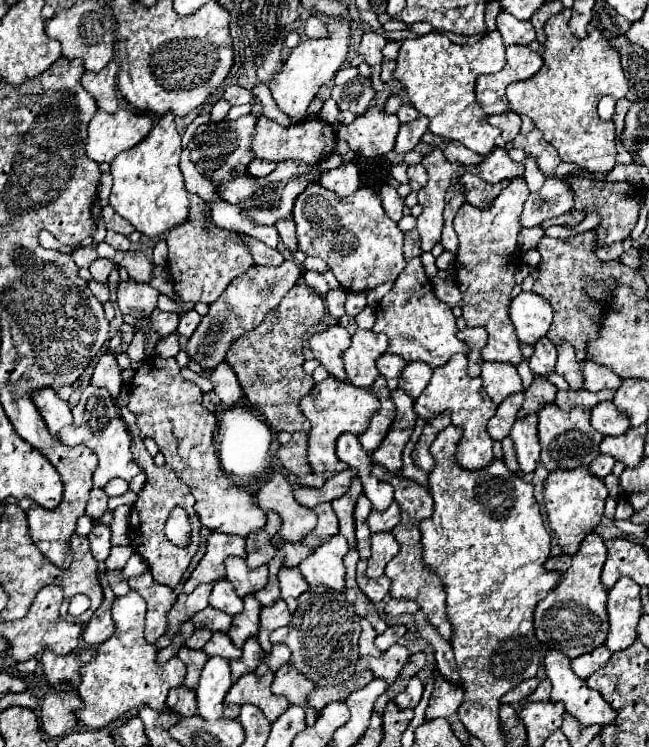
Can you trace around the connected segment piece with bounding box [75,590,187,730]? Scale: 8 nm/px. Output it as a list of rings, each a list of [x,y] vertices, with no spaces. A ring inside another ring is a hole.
[[[129,592],[123,598],[117,598],[113,602],[113,622],[117,632],[99,644],[97,658],[91,660],[81,668],[81,684],[77,688],[77,694],[85,702],[83,710],[77,710],[75,716],[79,722],[83,722],[89,730],[99,730],[109,726],[115,720],[121,720],[131,712],[133,708],[149,706],[157,712],[163,712],[165,700],[171,688],[177,688],[183,684],[187,668],[185,664],[175,656],[163,666],[157,666],[157,646],[147,644],[143,636],[143,620],[145,620],[145,600],[137,592]]]

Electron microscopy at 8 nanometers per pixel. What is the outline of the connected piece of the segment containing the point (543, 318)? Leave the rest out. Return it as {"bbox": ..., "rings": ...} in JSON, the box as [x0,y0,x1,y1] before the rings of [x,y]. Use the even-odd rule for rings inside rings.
{"bbox":[511,292,553,344],"rings":[[[521,292],[511,300],[511,322],[523,344],[535,344],[535,340],[547,334],[553,322],[551,304],[539,294]]]}

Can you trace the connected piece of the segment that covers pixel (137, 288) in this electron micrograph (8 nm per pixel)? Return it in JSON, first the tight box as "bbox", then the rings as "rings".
{"bbox":[117,282,159,318],"rings":[[[121,282],[117,290],[117,304],[123,314],[131,314],[133,318],[149,318],[157,308],[159,292],[149,284],[139,282]]]}

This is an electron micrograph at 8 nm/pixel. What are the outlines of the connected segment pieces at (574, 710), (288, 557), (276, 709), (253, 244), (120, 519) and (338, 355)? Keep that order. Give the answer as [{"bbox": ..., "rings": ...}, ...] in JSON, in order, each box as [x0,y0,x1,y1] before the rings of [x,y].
[{"bbox":[545,650,617,728],"rings":[[[551,650],[547,656],[545,656],[545,668],[547,668],[547,678],[551,680],[553,684],[553,692],[551,692],[551,700],[553,702],[563,702],[565,708],[567,708],[567,714],[571,714],[573,718],[577,718],[577,722],[587,728],[587,726],[593,726],[593,724],[599,724],[599,726],[605,726],[605,724],[611,724],[615,718],[617,718],[617,712],[611,708],[611,704],[607,704],[603,700],[603,696],[589,688],[585,680],[577,678],[571,670],[571,660],[567,656],[563,656],[563,652],[559,650]]]},{"bbox":[281,542,313,568],"rings":[[[283,542],[281,550],[285,552],[285,566],[287,568],[299,566],[301,560],[305,560],[307,556],[311,556],[311,552],[313,552],[313,548],[305,546],[305,544],[289,544],[289,542]]]},{"bbox":[225,672,289,722],"rings":[[[267,672],[263,678],[257,678],[255,674],[241,676],[225,696],[225,704],[253,704],[265,714],[269,722],[275,722],[289,708],[289,702],[283,700],[283,696],[275,696],[271,692],[271,680],[271,672]]]},{"bbox":[243,236,285,266],"rings":[[[243,236],[243,244],[251,250],[251,254],[255,258],[255,264],[261,264],[261,266],[279,266],[285,260],[279,250],[273,250],[273,248],[265,246],[263,242],[251,238],[251,236]]]},{"bbox":[111,506,129,544],"rings":[[[119,506],[113,514],[113,522],[111,522],[111,544],[129,544],[129,506]]]},{"bbox":[309,326,351,380],"rings":[[[329,326],[327,332],[313,334],[309,344],[315,358],[321,360],[333,378],[347,380],[343,368],[343,352],[351,346],[351,334],[343,326]]]}]

